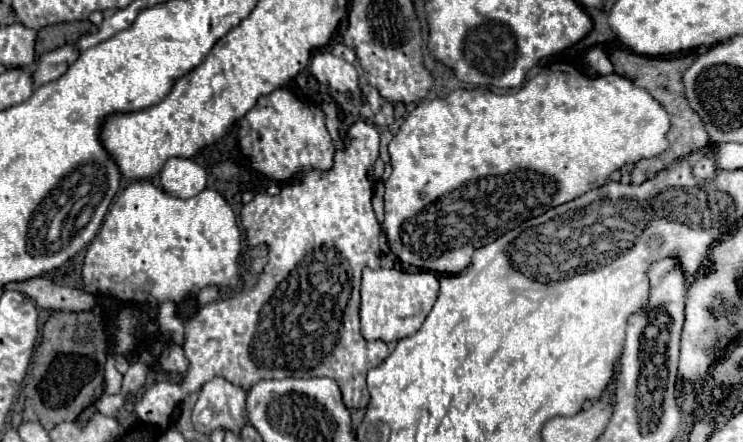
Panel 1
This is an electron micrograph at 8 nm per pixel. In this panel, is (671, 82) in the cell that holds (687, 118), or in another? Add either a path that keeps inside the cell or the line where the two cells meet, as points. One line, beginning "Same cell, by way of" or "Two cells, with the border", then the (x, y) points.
Same cell, by way of (680, 100)

